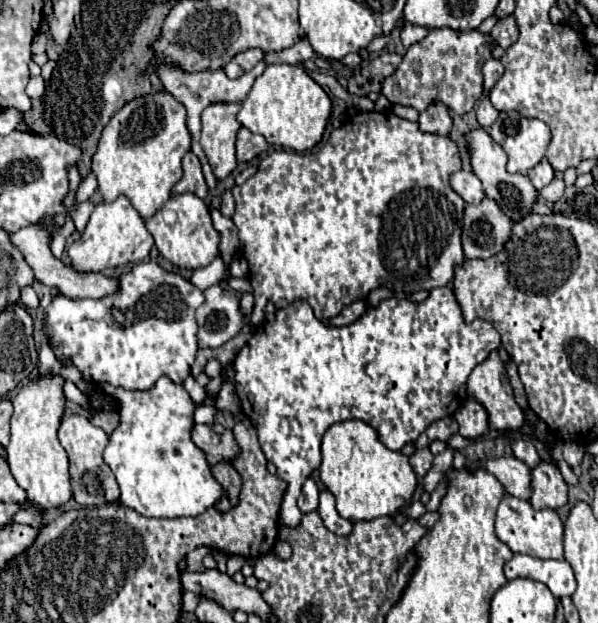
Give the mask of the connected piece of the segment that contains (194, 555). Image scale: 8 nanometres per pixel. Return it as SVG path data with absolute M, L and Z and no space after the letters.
M196 548L194 552L186 554L186 570L184 572L204 572L206 566L202 564L202 558L208 554L208 548Z

